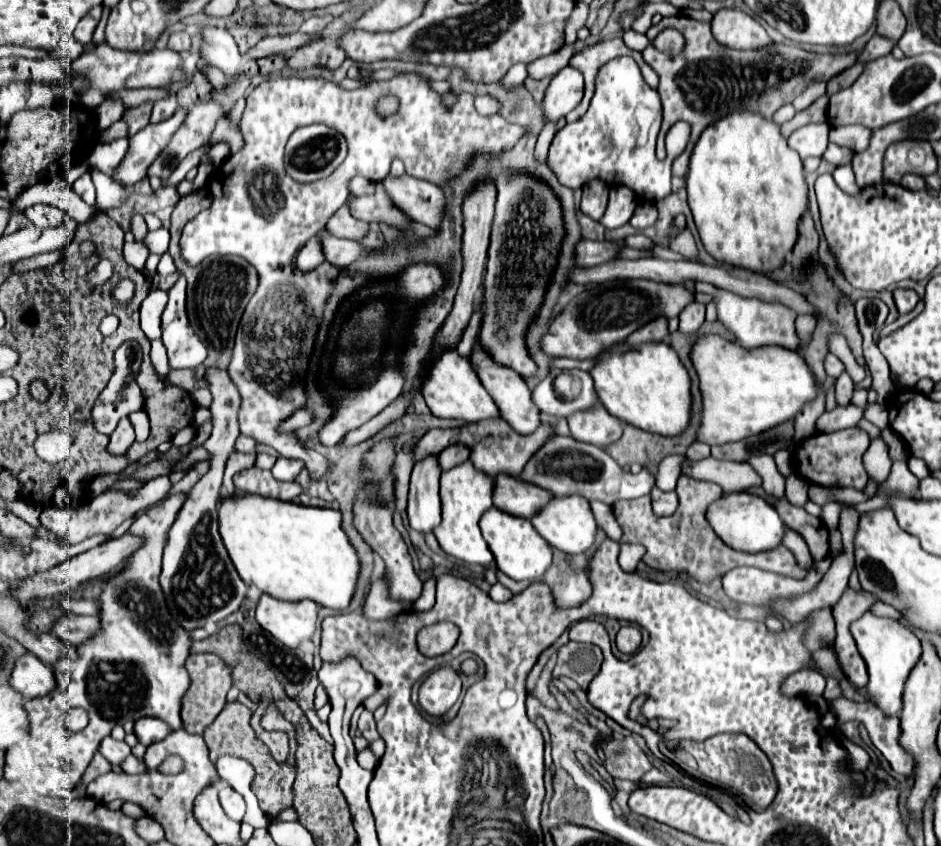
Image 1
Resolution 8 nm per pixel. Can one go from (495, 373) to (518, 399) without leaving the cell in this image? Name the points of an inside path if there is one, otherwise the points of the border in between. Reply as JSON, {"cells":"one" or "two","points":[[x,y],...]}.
{"cells":"one","points":[[501,387]]}

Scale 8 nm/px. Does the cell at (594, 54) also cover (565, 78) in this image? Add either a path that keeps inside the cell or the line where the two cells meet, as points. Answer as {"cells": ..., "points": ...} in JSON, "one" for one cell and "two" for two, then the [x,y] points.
{"cells":"two","points":[[566,116],[571,114],[573,110],[575,110],[575,108],[580,104],[584,92],[584,80],[583,76],[581,76],[580,71],[568,66]]}

